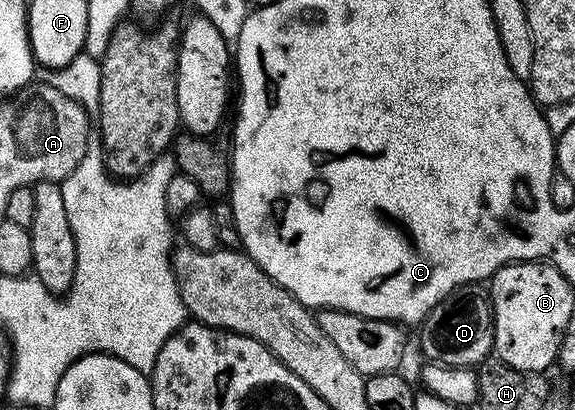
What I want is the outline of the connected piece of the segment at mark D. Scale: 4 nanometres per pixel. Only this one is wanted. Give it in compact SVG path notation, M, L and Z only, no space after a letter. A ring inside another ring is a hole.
M479 284L455 287L428 312L417 333L427 362L440 362L442 366L478 367L488 361L495 345L495 313L490 293Z

